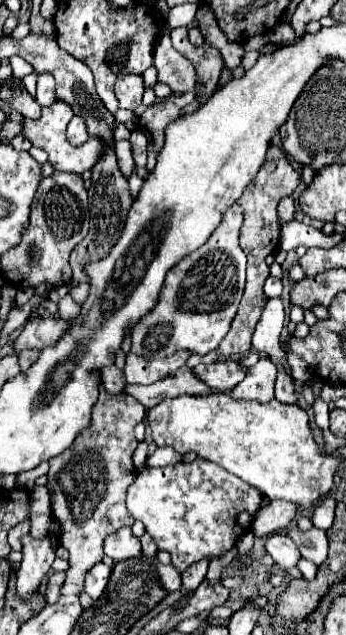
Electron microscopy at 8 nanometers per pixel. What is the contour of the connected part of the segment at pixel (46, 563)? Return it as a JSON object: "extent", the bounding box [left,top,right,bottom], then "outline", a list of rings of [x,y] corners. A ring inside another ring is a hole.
{"extent":[16,535,54,597],"outline":[[[30,535],[22,537],[22,563],[16,573],[18,579],[18,595],[30,597],[34,591],[42,585],[42,579],[46,579],[46,573],[50,571],[50,565],[54,561],[54,545],[50,537],[34,539]]]}

